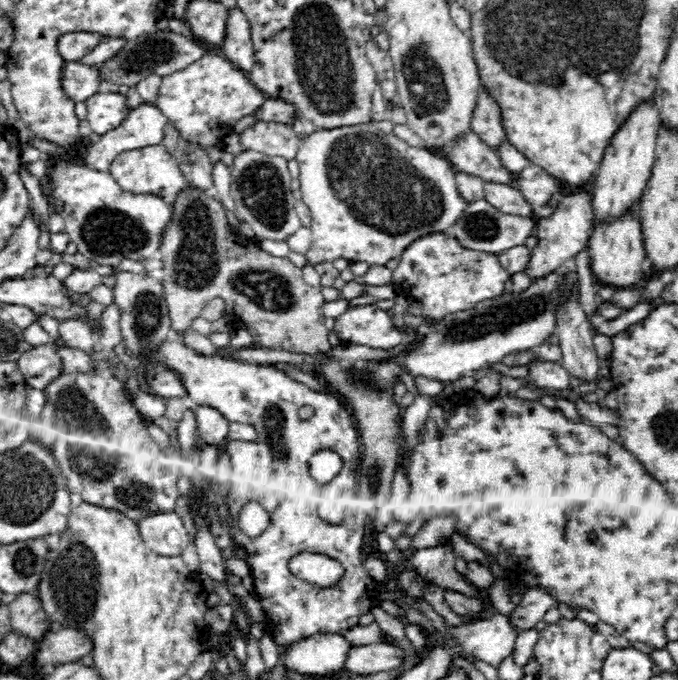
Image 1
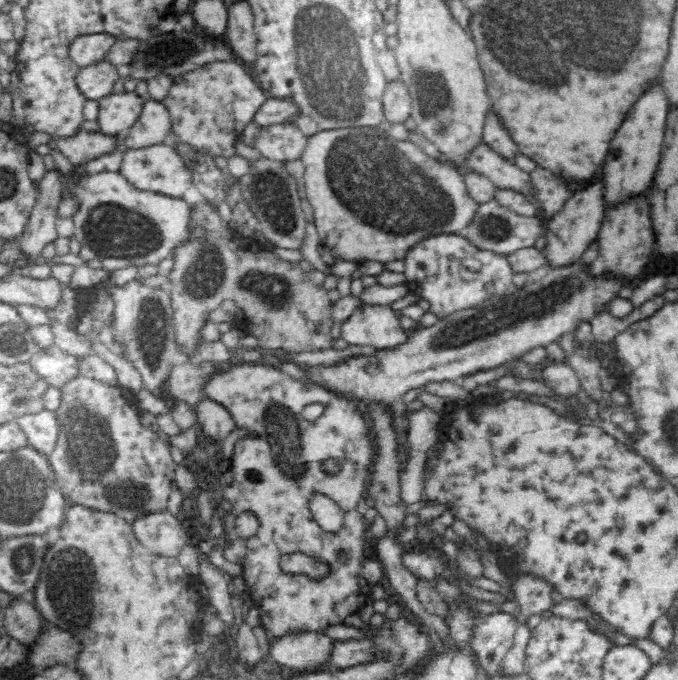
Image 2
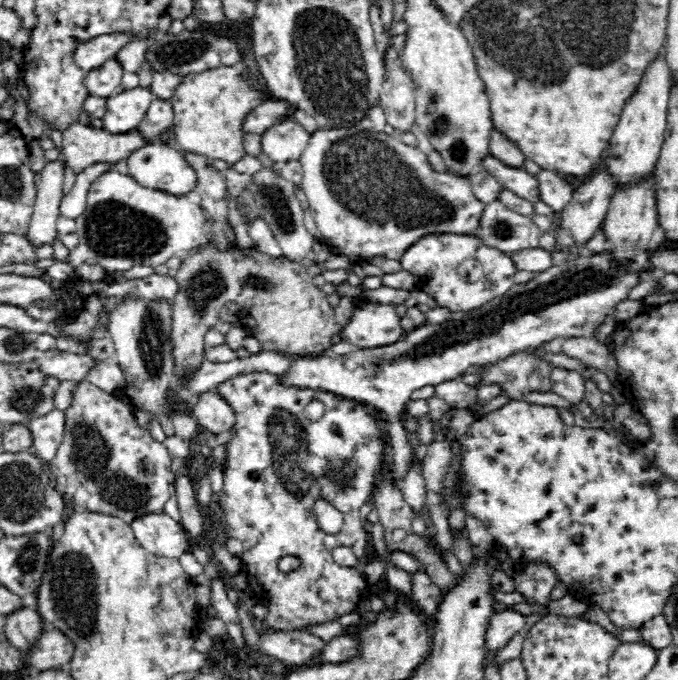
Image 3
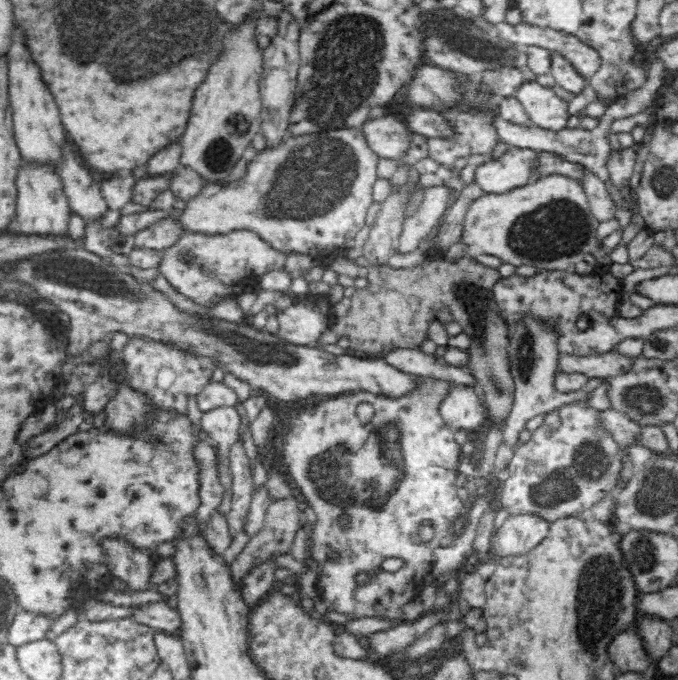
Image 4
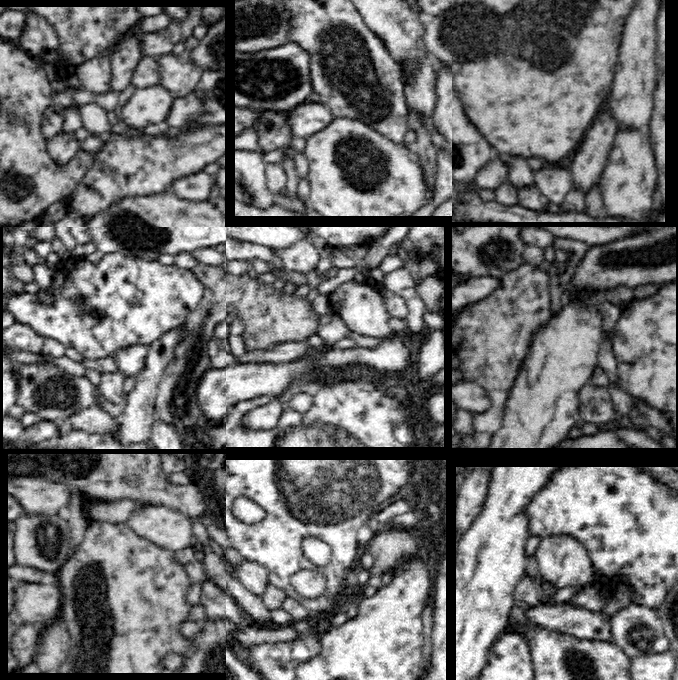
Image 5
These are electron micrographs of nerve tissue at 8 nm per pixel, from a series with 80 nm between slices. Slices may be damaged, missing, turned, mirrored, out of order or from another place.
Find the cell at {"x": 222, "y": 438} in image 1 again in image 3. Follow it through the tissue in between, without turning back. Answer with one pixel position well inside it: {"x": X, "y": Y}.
{"x": 213, "y": 413}

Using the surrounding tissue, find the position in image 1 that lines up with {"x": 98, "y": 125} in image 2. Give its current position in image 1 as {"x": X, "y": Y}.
{"x": 92, "y": 124}

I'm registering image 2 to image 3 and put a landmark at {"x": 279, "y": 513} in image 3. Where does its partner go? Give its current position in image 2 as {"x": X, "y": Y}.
{"x": 279, "y": 513}

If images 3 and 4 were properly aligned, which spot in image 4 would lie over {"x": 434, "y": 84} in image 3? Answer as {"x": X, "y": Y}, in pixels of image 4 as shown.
{"x": 243, "y": 84}

